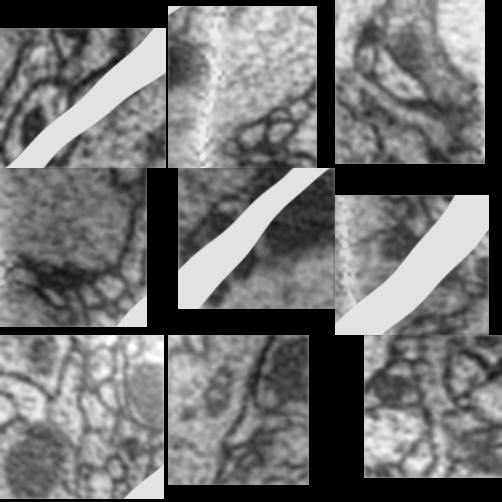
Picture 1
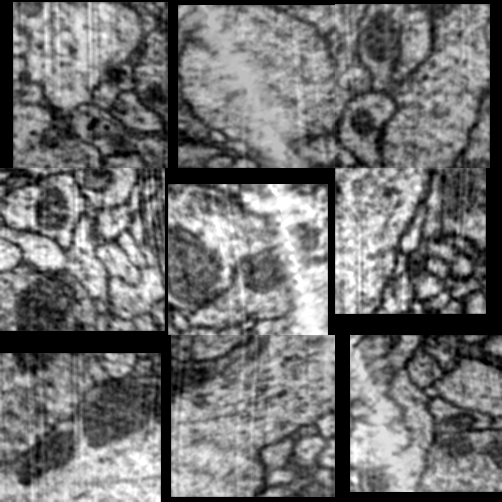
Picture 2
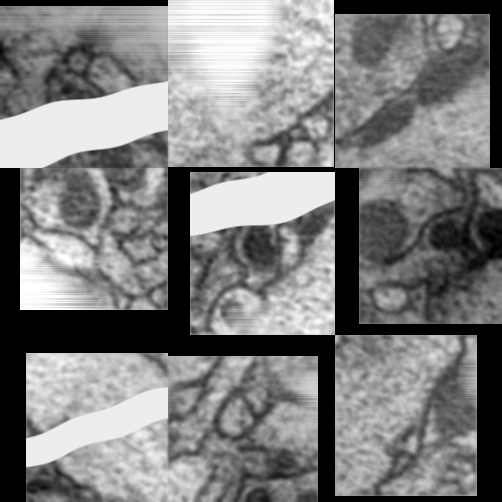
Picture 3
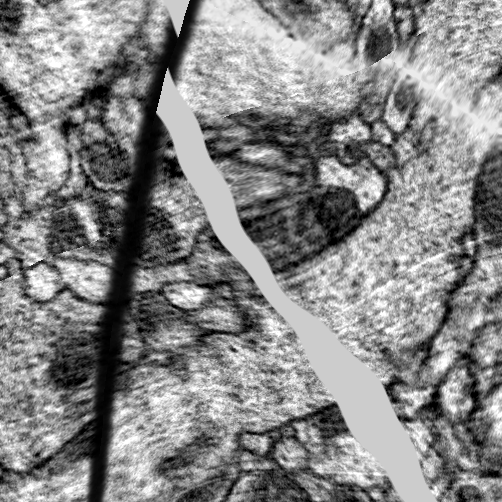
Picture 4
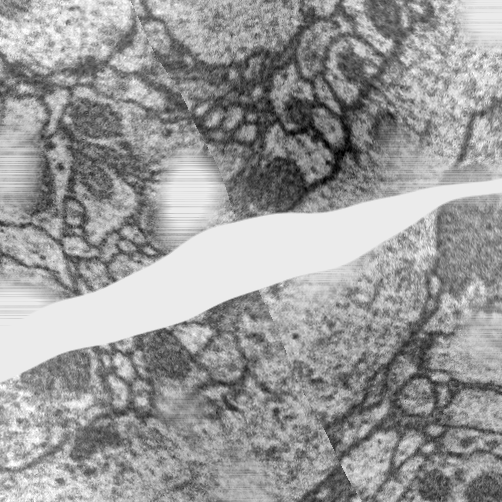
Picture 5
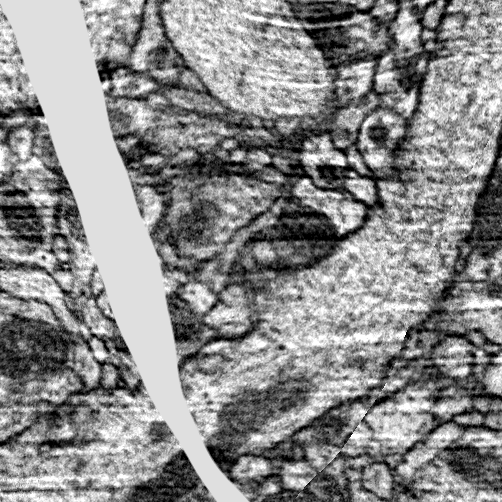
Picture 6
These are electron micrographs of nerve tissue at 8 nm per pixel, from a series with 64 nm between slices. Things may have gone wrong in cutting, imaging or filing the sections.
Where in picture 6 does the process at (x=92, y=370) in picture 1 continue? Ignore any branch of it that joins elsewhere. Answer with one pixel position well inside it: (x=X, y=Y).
(x=60, y=246)

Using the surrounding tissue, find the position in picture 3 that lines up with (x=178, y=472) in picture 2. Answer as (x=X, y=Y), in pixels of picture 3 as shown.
(x=181, y=154)

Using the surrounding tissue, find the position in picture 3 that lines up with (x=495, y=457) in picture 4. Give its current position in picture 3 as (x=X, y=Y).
(x=280, y=458)

